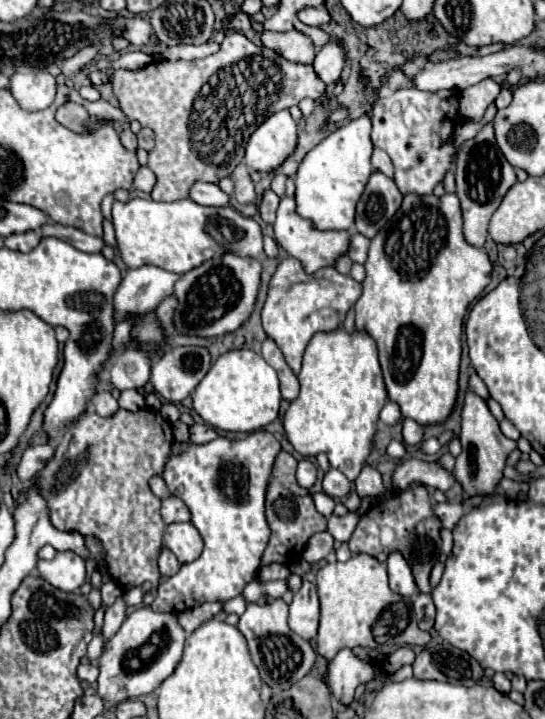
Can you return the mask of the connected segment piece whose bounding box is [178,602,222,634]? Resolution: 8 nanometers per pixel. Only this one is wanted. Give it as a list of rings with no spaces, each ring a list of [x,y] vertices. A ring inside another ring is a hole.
[[[212,602],[212,604],[202,604],[198,608],[192,608],[192,610],[184,610],[178,614],[178,624],[190,634],[194,632],[202,622],[214,618],[216,614],[220,614],[222,610],[222,602]]]

